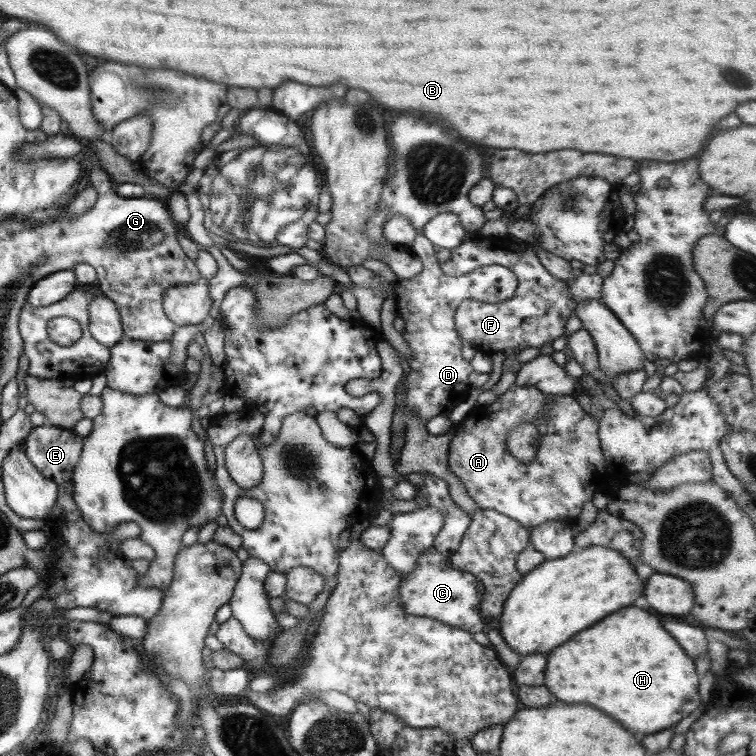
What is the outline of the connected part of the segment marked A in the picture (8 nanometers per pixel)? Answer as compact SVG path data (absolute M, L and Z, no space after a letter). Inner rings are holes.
M512 385L492 405L476 405L469 416L457 423L450 446L447 446L448 470L461 481L476 506L508 516L527 530L545 521L574 521L584 502L591 500L593 494L601 490L599 480L607 475L597 438L597 421L591 413L584 412L573 396L555 395L549 413L545 417L537 417L545 404L546 395L537 388ZM521 422L537 427L536 456L527 463L504 454L507 433Z

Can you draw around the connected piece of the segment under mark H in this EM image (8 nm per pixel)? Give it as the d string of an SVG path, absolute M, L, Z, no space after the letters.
M627 606L627 608L619 608L617 612L605 616L605 620L597 622L593 628L587 628L583 632L577 632L573 634L565 644L557 646L550 650L551 654L547 654L547 670L545 670L544 685L547 690L561 702L567 702L567 704L589 704L589 706L595 706L599 708L601 712L605 712L607 716L611 716L613 720L617 720L625 730L629 730L631 734L635 732L641 732L641 734L653 734L653 732L659 732L665 730L666 728L673 727L682 718L685 718L690 712L695 710L700 705L699 693L697 693L697 684L699 684L698 677L700 676L700 670L697 670L699 674L695 674L695 668L693 668L693 660L687 658L681 650L681 646L663 630L663 626L659 624L659 620L641 610L641 608L633 608L633 606Z

